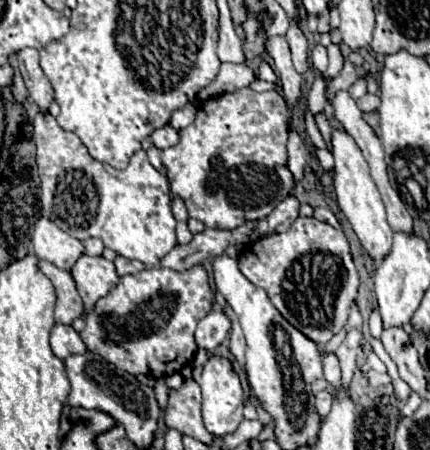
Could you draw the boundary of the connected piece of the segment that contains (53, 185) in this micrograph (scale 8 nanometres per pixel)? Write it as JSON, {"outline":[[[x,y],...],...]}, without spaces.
{"outline":[[[39,112],[39,114],[35,116],[35,120],[33,120],[33,140],[35,140],[35,148],[37,148],[37,152],[35,152],[35,160],[37,160],[39,178],[41,178],[41,208],[43,208],[43,214],[45,214],[47,218],[51,218],[51,220],[53,220],[53,222],[63,230],[63,232],[71,234],[71,236],[77,238],[77,240],[85,240],[85,238],[95,236],[95,238],[99,238],[99,240],[105,244],[105,248],[115,250],[115,252],[117,252],[119,256],[123,256],[123,258],[139,260],[139,262],[143,262],[145,266],[157,266],[157,264],[163,260],[163,256],[165,256],[169,250],[173,250],[173,248],[177,246],[177,236],[175,236],[175,218],[173,218],[171,210],[171,190],[169,190],[169,180],[149,164],[149,160],[147,160],[147,152],[145,152],[145,150],[135,152],[133,158],[131,158],[131,162],[129,162],[129,166],[127,166],[125,170],[115,170],[113,166],[107,166],[107,164],[95,162],[95,160],[89,156],[87,148],[79,142],[79,138],[77,138],[75,134],[63,130],[63,128],[57,124],[57,120],[55,120],[49,112]]]}

